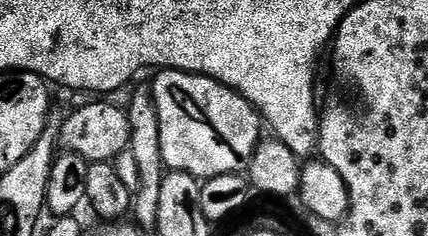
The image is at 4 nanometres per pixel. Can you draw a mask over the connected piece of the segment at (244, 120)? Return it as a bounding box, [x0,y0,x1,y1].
[150,70,261,180]

